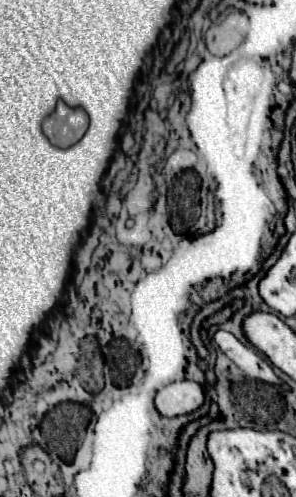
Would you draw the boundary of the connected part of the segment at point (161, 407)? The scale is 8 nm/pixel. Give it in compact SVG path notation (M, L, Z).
M175 381L155 395L155 407L163 417L177 417L195 411L203 403L205 395L195 381Z

